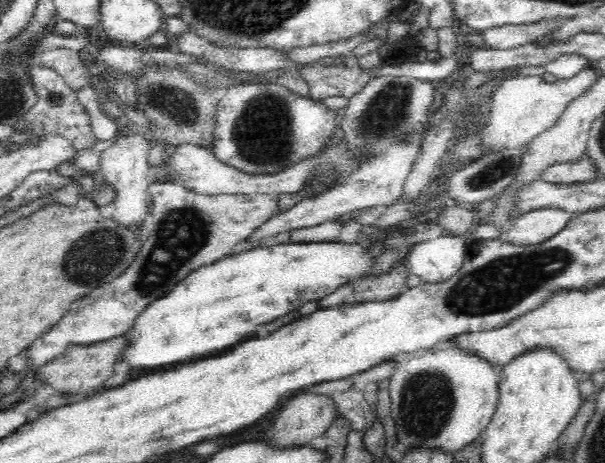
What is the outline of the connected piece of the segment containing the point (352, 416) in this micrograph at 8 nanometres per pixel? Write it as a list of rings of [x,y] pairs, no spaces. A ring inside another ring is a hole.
[[[349,388],[349,390],[332,392],[332,399],[336,404],[337,414],[346,416],[352,424],[353,430],[367,429],[376,423],[376,416],[373,416],[369,404],[363,397],[363,391]]]

